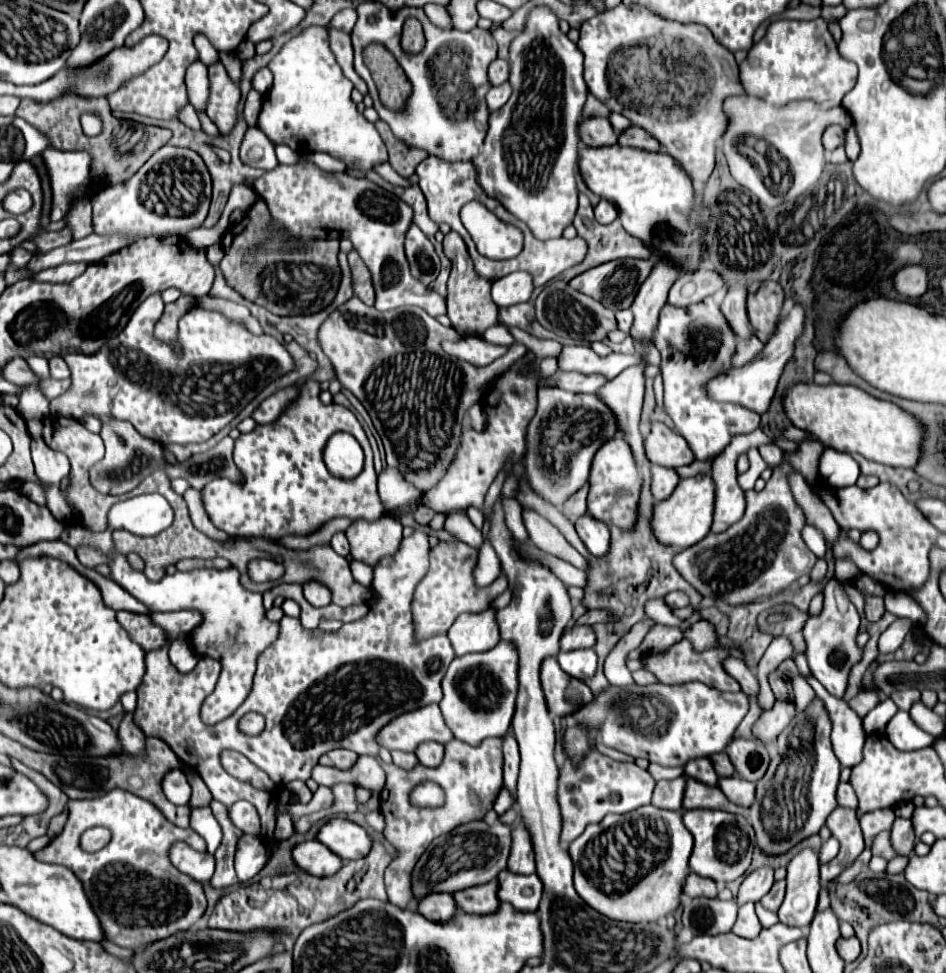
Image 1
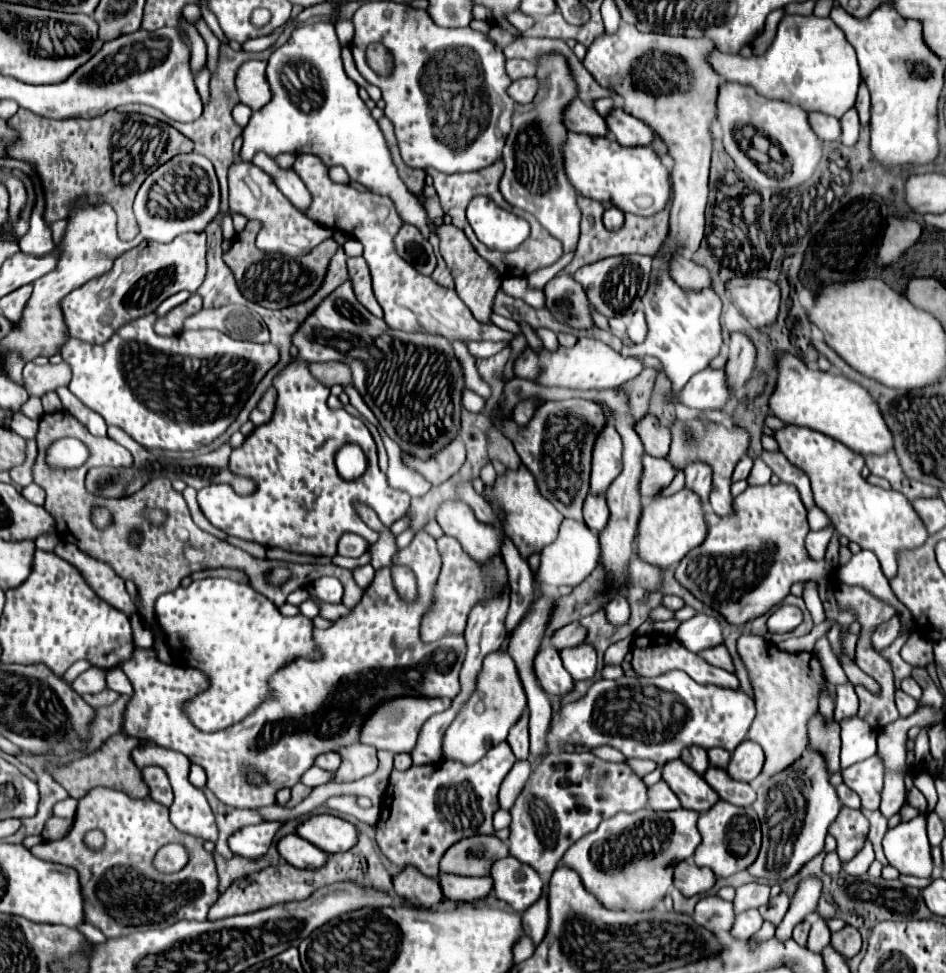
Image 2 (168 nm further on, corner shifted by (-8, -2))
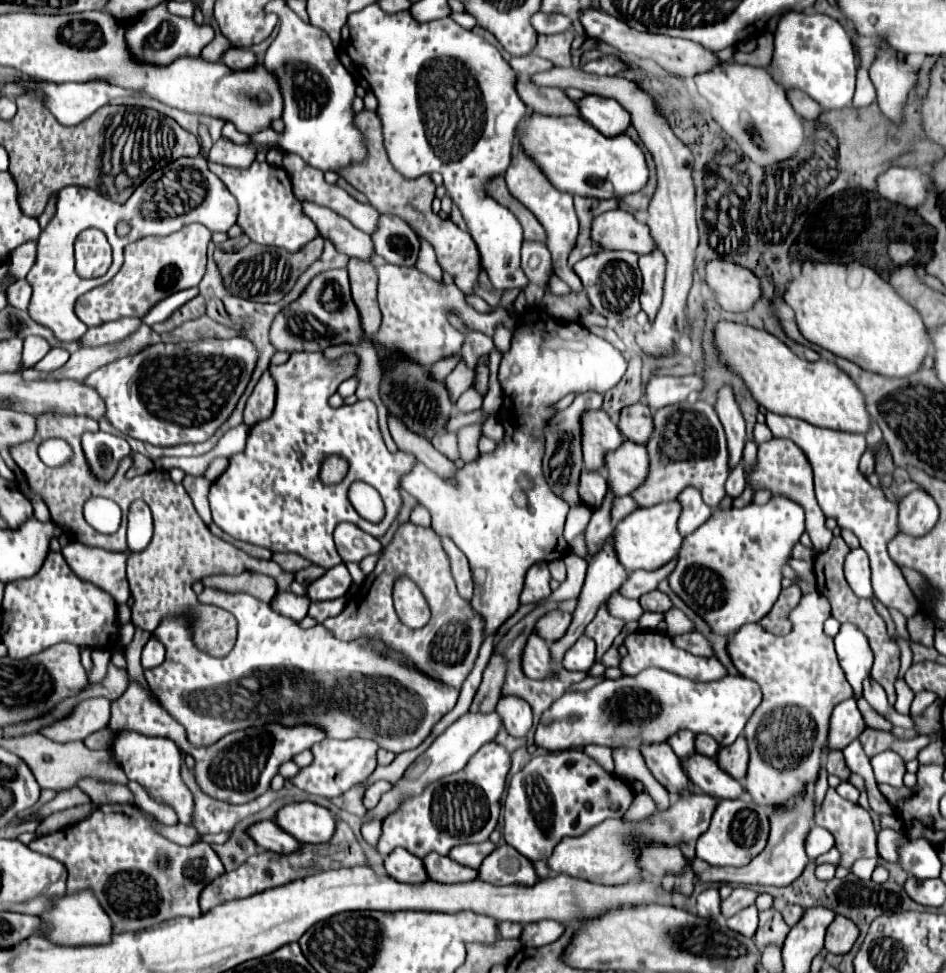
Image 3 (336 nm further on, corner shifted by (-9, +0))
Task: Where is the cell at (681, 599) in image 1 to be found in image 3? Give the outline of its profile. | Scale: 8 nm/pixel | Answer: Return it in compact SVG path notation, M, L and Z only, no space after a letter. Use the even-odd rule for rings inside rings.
M659 590L649 592L649 594L643 594L643 596L639 598L639 604L641 604L645 610L649 610L649 612L667 612L667 610L673 608L671 598L669 598L667 594L659 592Z

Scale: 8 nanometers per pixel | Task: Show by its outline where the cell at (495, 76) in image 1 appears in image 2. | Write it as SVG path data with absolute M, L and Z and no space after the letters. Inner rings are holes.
M506 60L506 72L510 74L512 80L524 78L524 76L534 76L536 64L528 62L528 60Z

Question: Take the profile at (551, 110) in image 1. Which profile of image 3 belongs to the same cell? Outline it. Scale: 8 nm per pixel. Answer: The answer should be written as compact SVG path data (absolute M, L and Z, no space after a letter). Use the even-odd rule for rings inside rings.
M517 146L515 164L511 164L507 168L505 180L507 180L507 188L509 188L511 196L517 198L525 208L529 208L535 214L535 218L543 224L543 228L547 230L547 248L551 250L551 256L553 256L553 272L565 282L567 274L573 272L567 266L567 258L569 258L571 250L575 248L575 240L577 240L577 232L579 232L579 222L577 222L575 208L573 208L573 196L557 190L549 182L545 172L537 166L537 162L533 158L529 158L521 146Z

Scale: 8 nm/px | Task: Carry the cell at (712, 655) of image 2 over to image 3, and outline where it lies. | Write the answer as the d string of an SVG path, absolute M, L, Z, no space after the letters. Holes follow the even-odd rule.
M699 632L673 636L673 644L683 648L683 650L687 650L687 652L691 652L691 654L695 654L695 656L703 656L703 658L715 656L715 650L713 650L711 642L703 634L699 634Z

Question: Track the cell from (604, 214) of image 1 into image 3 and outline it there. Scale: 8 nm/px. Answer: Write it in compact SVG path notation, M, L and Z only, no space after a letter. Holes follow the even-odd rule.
M609 210L593 220L593 240L607 250L629 250L635 254L651 254L657 250L649 226L635 220L631 212Z

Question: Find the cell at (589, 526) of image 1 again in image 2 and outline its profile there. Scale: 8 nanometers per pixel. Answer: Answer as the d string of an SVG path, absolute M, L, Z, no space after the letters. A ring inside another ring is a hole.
M588 494L586 502L584 502L584 518L590 530L594 532L602 532L606 522L608 522L608 506L604 496L596 496L596 494Z

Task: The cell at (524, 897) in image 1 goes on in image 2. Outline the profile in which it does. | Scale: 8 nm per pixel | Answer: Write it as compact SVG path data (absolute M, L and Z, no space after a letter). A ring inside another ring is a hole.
M506 856L490 868L494 882L494 894L498 900L506 902L514 912L524 912L530 908L542 894L542 878L524 862L518 862L514 856Z

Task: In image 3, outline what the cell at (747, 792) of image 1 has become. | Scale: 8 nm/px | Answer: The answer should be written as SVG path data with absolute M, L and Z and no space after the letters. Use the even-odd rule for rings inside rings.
M695 754L695 756L691 756L691 760L683 762L683 768L687 768L687 774L691 776L691 780L695 780L695 786L701 792L705 792L717 800L739 798L745 792L743 784L733 780L725 770L721 770L717 760L713 760L713 758Z

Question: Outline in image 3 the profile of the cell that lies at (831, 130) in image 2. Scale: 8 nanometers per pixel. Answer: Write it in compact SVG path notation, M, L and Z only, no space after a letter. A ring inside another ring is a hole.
M787 92L787 94L789 94L789 102L793 104L795 112L803 120L817 120L823 114L823 108L815 104L815 100L811 100L805 92Z

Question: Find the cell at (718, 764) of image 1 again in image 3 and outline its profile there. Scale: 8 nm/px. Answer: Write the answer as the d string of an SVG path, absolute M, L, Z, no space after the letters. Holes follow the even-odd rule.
M697 736L697 748L699 748L699 754L711 756L711 758L715 758L719 752L719 744L711 736Z

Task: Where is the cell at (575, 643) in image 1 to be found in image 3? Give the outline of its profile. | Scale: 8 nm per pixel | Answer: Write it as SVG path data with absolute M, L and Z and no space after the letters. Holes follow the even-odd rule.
M553 612L551 616L545 616L543 620L539 620L535 632L547 642L547 644L553 644L557 642L559 638L565 636L569 624L571 624L573 616L569 612Z

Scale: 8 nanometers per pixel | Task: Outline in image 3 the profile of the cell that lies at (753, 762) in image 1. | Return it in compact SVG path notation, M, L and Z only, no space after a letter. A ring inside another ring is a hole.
M739 736L739 740L735 740L735 744L721 748L717 762L735 780L739 780L739 782L745 780L747 766L749 766L749 746L747 746L745 736Z

